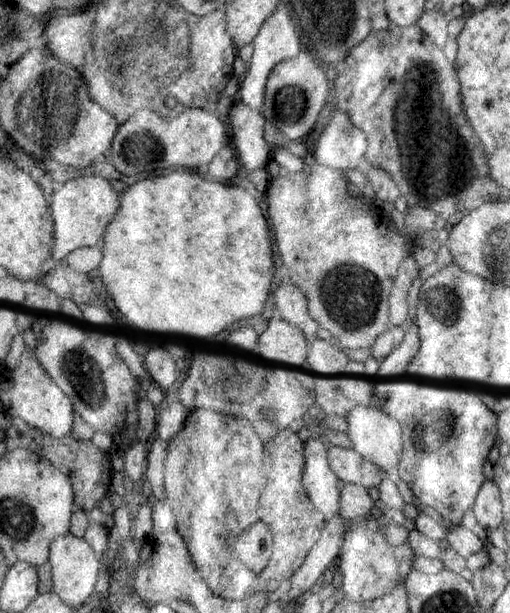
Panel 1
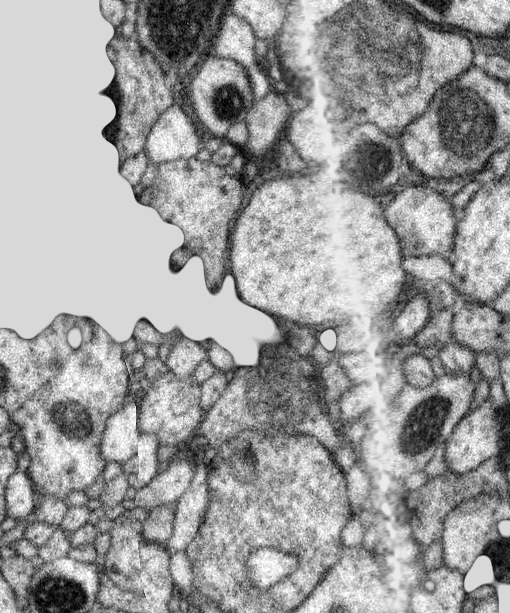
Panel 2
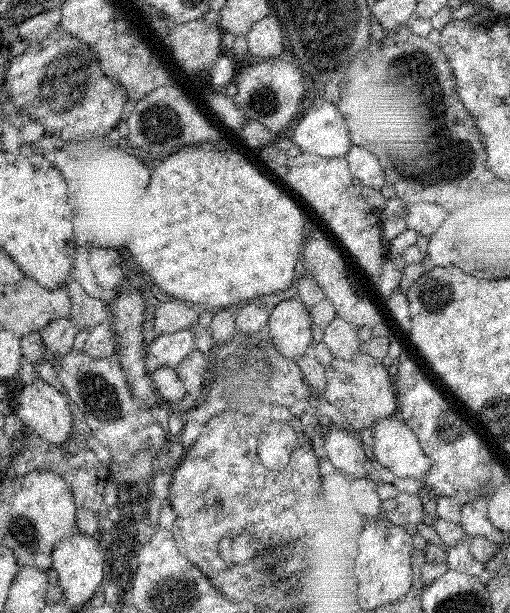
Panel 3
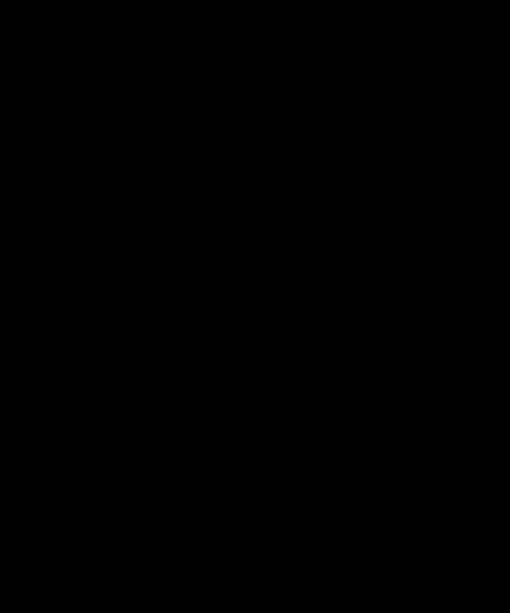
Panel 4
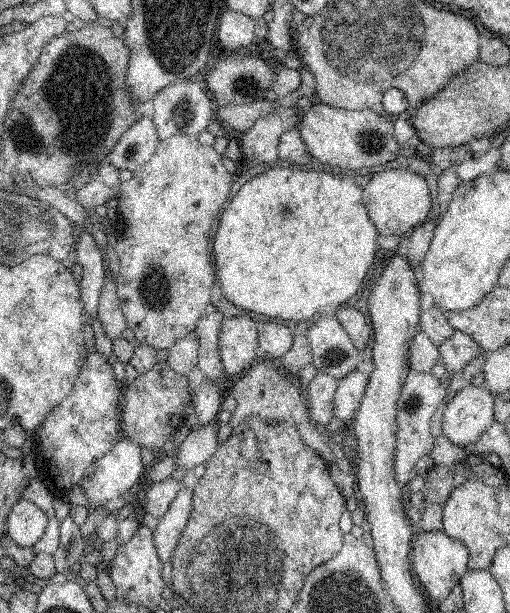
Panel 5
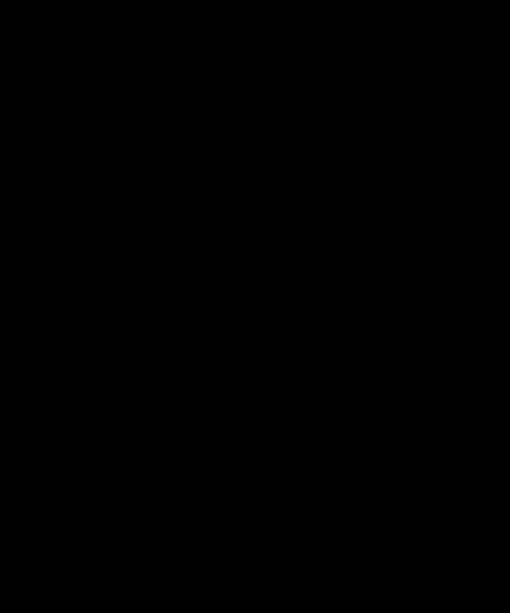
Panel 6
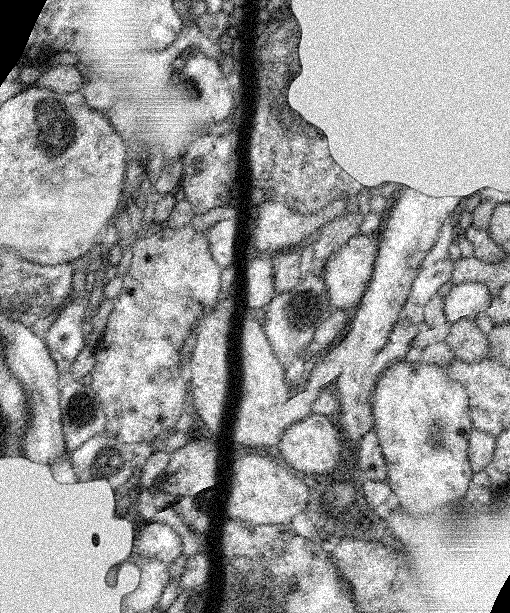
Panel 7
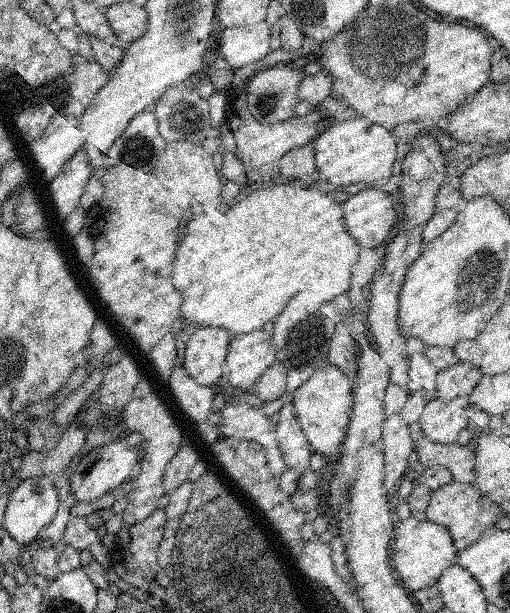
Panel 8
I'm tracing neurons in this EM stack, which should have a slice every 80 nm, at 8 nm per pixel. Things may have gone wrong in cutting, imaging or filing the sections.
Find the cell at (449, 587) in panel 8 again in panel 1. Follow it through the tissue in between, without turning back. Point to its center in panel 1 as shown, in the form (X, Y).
(21, 587)

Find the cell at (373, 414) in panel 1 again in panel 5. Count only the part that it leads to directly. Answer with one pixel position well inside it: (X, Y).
(120, 468)

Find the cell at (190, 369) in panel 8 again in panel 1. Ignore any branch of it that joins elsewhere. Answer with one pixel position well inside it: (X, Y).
(285, 348)

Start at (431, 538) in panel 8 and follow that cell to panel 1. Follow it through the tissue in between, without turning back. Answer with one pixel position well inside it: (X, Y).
(75, 569)

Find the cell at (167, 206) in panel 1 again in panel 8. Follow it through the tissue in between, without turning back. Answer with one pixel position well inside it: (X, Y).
(281, 253)

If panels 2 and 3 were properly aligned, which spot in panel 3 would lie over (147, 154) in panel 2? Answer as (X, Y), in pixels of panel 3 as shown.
(351, 155)

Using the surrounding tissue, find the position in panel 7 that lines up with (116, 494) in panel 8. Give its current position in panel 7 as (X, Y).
(228, 70)

